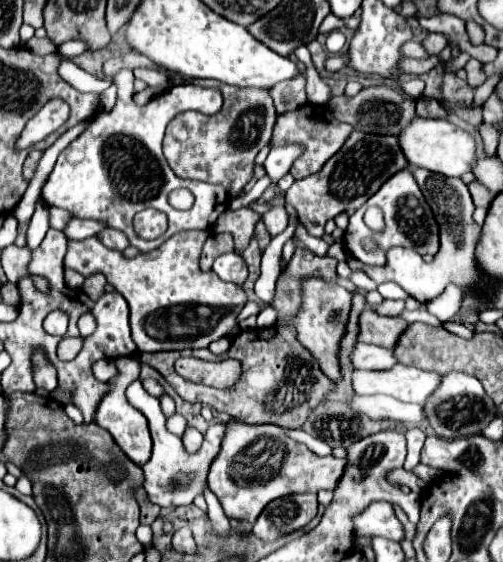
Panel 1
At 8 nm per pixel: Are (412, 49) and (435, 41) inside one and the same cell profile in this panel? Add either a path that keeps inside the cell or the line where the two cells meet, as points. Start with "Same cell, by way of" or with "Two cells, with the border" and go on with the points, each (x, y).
Two cells, with the border (427, 35), (426, 39), (423, 41), (423, 45), (432, 56)

